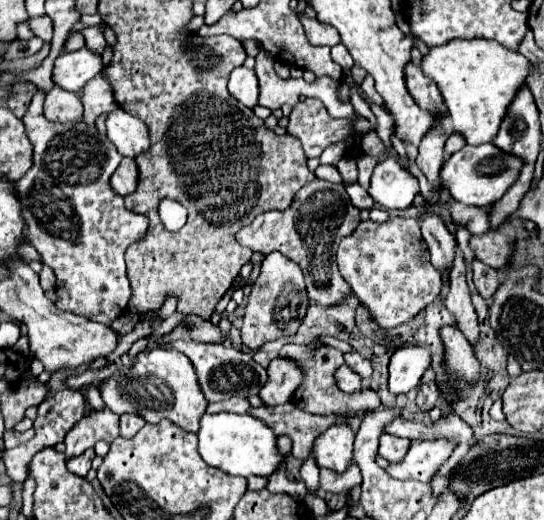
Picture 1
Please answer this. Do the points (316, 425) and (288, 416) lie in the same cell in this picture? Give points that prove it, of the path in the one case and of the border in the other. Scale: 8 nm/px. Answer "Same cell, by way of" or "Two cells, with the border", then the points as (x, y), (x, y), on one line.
Same cell, by way of (302, 423)

